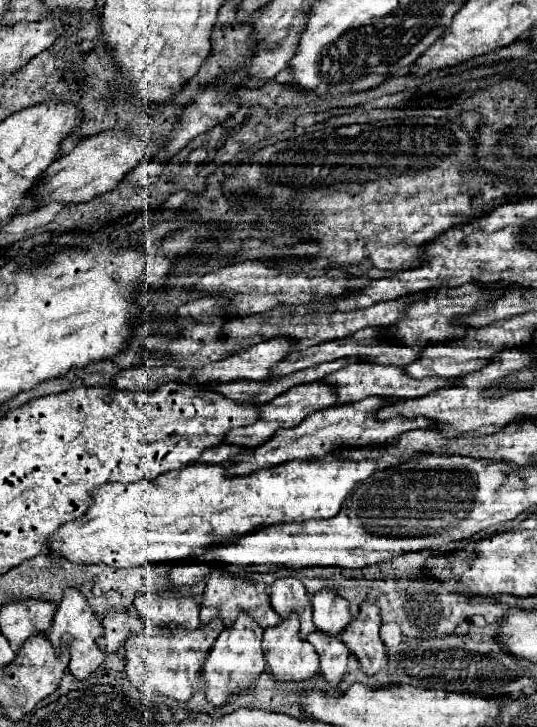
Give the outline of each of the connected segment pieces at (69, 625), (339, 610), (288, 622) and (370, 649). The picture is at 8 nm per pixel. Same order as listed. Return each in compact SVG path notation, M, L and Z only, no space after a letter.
M64 590L64 598L60 600L60 606L58 606L56 614L54 614L52 626L48 630L48 640L52 644L60 644L60 638L64 634L72 636L68 670L78 680L84 680L84 678L90 676L90 672L94 672L104 662L104 652L98 646L98 638L104 634L104 626L98 622L96 614L92 614L92 608L88 606L88 600L84 598L84 594L80 594L80 590Z
M322 588L312 594L314 624L318 630L336 636L352 620L348 600L342 598L334 588Z
M296 614L264 630L262 650L276 680L306 680L320 672L316 650L308 640L300 638L300 618Z
M364 600L358 616L354 616L354 620L348 624L348 630L340 634L366 674L380 672L388 662L386 646L380 640L380 624L380 608Z

